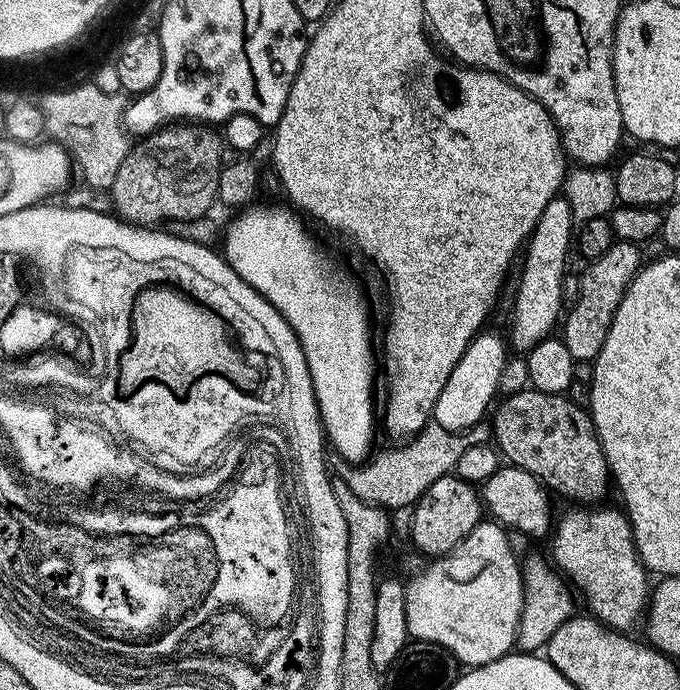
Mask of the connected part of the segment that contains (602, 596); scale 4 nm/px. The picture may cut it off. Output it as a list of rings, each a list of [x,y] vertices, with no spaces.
[[[572,506],[564,517],[557,519],[551,533],[553,565],[573,585],[584,587],[584,604],[589,613],[601,624],[615,628],[617,632],[627,633],[636,623],[643,621],[650,599],[650,573],[640,561],[636,551],[636,541],[632,538],[632,524],[627,515],[616,508],[600,508],[604,506]]]

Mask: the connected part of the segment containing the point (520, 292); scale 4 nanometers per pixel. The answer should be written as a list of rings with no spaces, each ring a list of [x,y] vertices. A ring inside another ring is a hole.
[[[568,220],[566,222],[548,221],[538,222],[529,236],[524,252],[528,258],[528,280],[519,282],[512,308],[510,338],[513,346],[522,352],[531,351],[553,333],[551,330],[556,322],[559,323],[564,308],[564,305],[562,306],[564,292],[562,284],[566,272],[568,252],[572,250],[574,226]]]

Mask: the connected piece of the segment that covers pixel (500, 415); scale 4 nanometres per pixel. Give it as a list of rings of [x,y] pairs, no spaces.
[[[516,392],[508,396],[500,405],[495,405],[491,413],[491,439],[498,449],[501,457],[511,467],[521,468],[540,479],[541,484],[553,493],[569,496],[572,502],[600,502],[610,488],[610,473],[608,463],[600,440],[596,436],[596,428],[592,425],[592,417],[584,412],[569,397],[554,392]]]

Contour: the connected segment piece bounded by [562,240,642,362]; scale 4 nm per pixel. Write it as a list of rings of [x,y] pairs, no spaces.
[[[628,240],[613,242],[609,249],[596,260],[587,265],[584,277],[580,280],[580,297],[572,309],[567,309],[568,321],[563,321],[562,339],[566,350],[570,350],[573,361],[595,361],[600,348],[608,336],[608,328],[612,325],[614,314],[622,302],[624,293],[628,291],[630,282],[642,267],[641,249]]]

